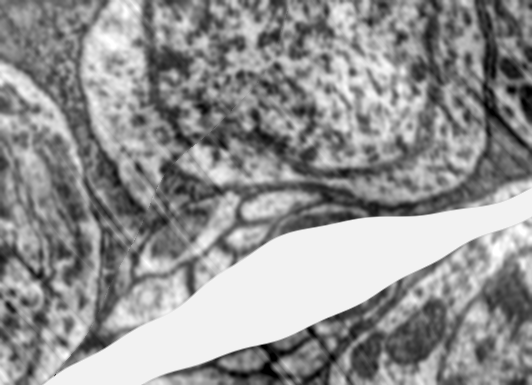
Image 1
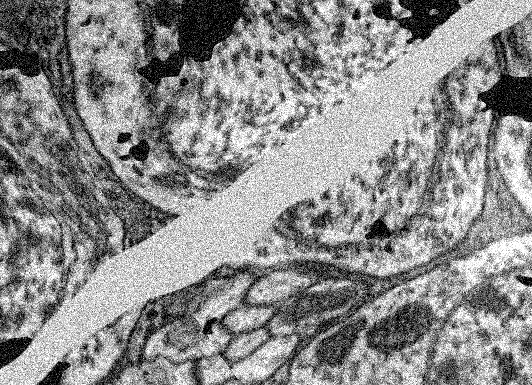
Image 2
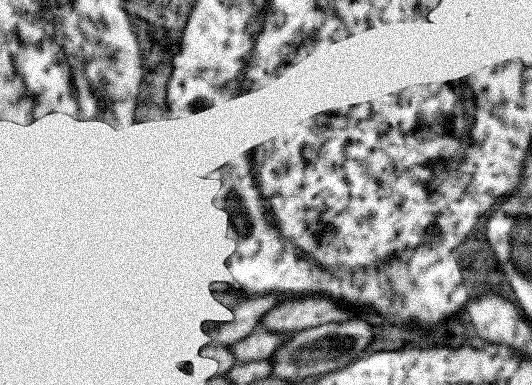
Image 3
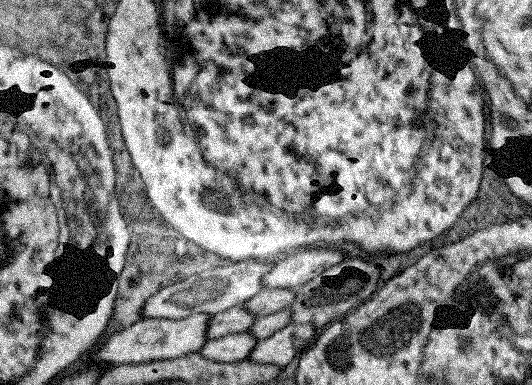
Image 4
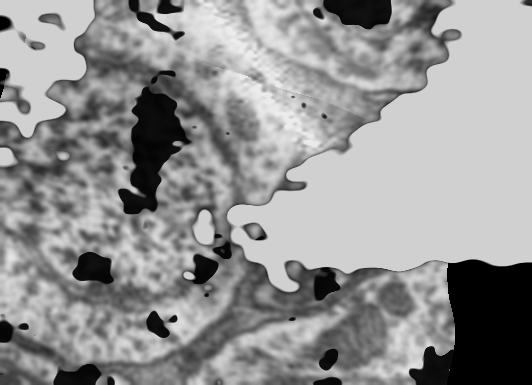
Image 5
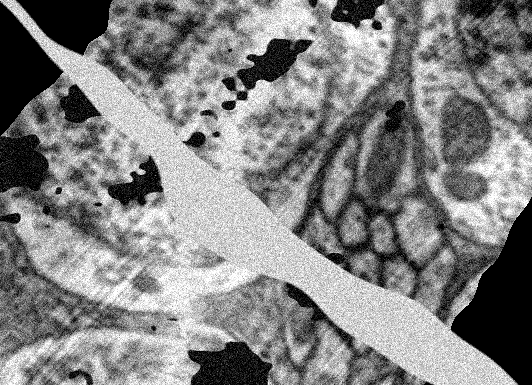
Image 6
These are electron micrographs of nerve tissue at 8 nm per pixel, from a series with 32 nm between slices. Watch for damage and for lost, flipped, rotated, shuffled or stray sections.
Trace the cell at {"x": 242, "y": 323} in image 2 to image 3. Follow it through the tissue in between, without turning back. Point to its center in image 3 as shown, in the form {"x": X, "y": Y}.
{"x": 262, "y": 345}

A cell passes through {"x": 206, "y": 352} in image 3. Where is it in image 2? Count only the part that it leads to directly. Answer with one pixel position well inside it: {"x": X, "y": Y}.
{"x": 212, "y": 373}

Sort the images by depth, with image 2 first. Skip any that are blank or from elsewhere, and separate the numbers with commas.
2, 1, 4, 6, 5, 3

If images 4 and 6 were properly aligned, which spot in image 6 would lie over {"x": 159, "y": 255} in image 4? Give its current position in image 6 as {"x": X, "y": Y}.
{"x": 247, "y": 318}

